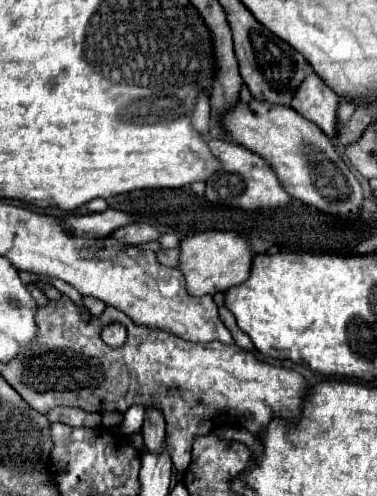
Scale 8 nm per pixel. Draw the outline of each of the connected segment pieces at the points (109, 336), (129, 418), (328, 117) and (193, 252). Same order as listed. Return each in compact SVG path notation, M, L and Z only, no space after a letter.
M114 322L114 324L108 324L108 326L104 326L104 330L102 330L102 340L108 344L108 346L122 346L124 342L126 342L126 330L124 330L124 326L122 324L118 324L118 322Z
M132 406L132 410L126 410L124 424L120 428L126 434L134 434L134 432L140 432L142 422L144 422L144 406Z
M314 72L304 78L304 84L300 84L300 90L292 100L292 108L306 120L314 122L326 136L336 136L338 96Z
M200 232L188 236L180 242L180 272L186 278L186 290L190 296L204 296L214 292L224 292L230 286L242 284L252 266L252 250L244 236L228 232Z

